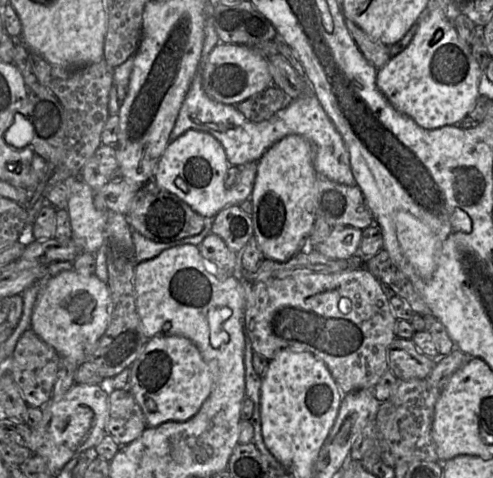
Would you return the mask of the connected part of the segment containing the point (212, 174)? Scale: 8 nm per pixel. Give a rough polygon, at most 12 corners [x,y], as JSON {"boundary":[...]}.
{"boundary":[[213,135],[168,144],[152,180],[211,220],[229,167]]}

